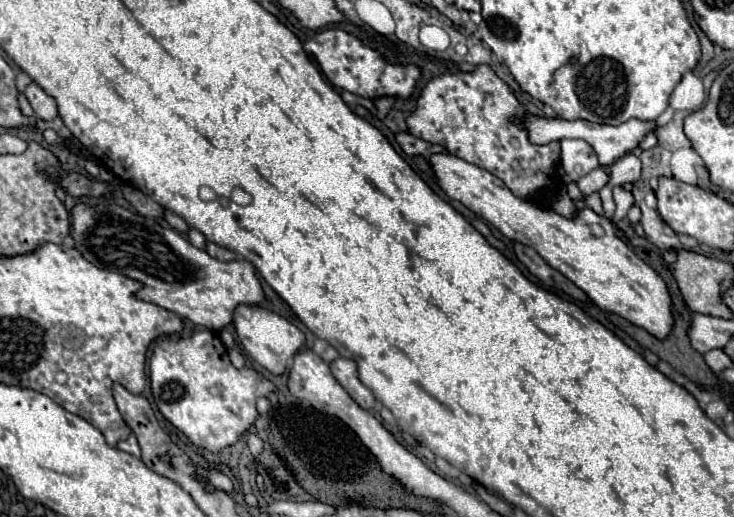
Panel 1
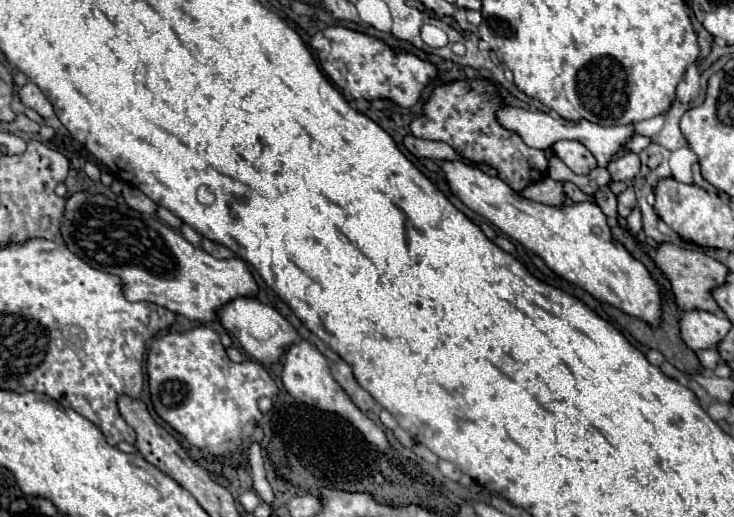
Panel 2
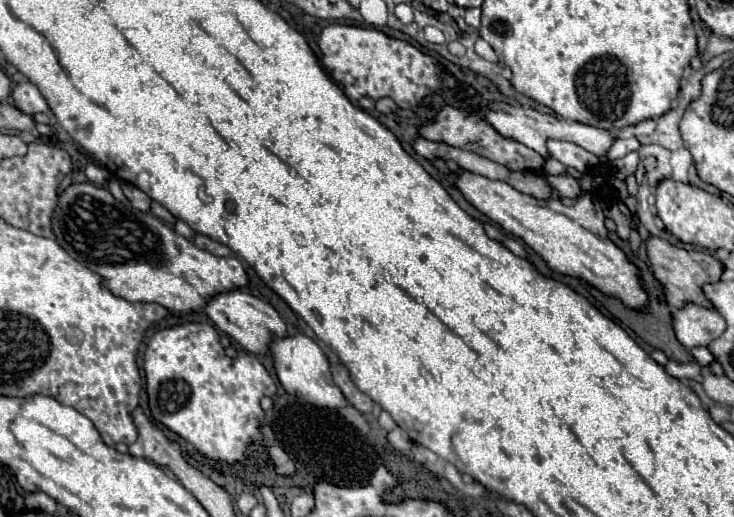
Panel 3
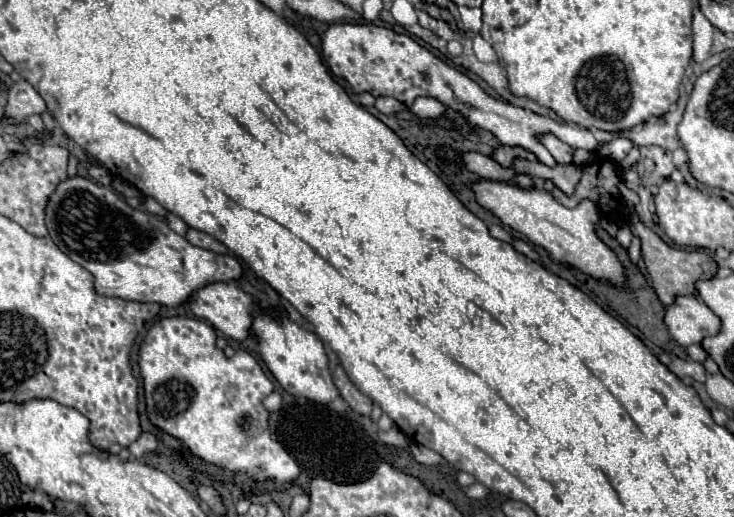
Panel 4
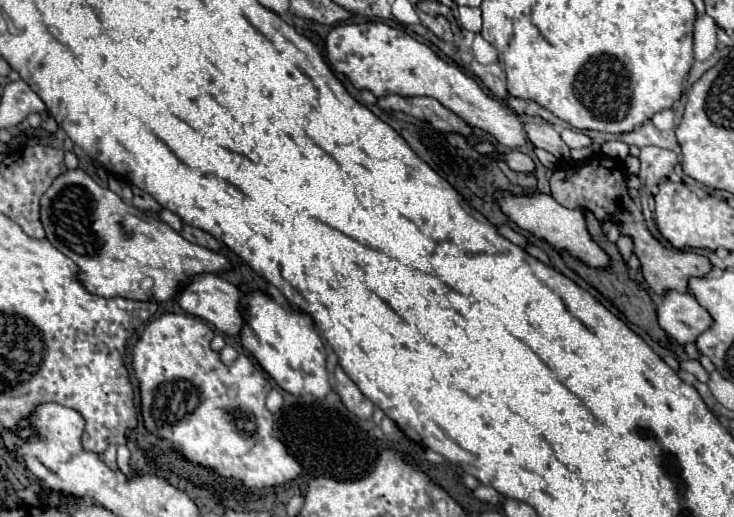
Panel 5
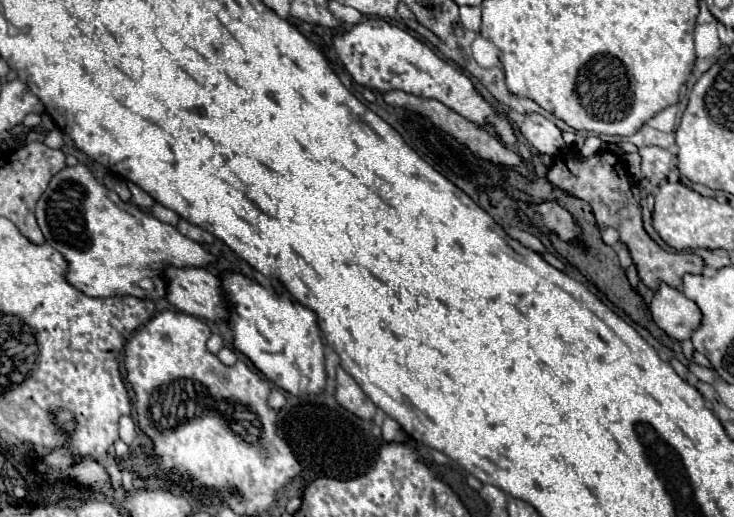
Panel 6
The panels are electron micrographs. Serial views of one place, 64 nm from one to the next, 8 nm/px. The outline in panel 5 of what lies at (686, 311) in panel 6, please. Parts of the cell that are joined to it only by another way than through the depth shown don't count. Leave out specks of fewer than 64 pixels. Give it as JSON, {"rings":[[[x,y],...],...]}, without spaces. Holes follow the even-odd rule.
{"rings":[[[666,292],[658,306],[658,324],[684,346],[696,342],[696,338],[712,326],[712,316],[692,294]]]}

